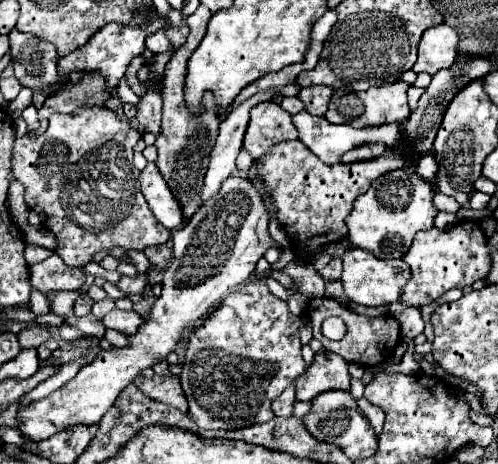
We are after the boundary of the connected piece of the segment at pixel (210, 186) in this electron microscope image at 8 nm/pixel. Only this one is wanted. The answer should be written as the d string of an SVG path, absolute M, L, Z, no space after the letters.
M295 82L287 84L285 88L281 88L277 92L259 92L253 98L245 100L239 108L235 108L229 114L229 118L225 122L219 124L219 136L217 136L217 142L211 150L211 162L209 162L209 168L205 174L205 184L201 190L201 204L205 204L211 196L215 196L221 190L221 184L233 174L237 154L241 152L243 132L247 128L251 106L255 106L263 100L271 100L273 94L297 96L297 92L299 92L299 86Z

